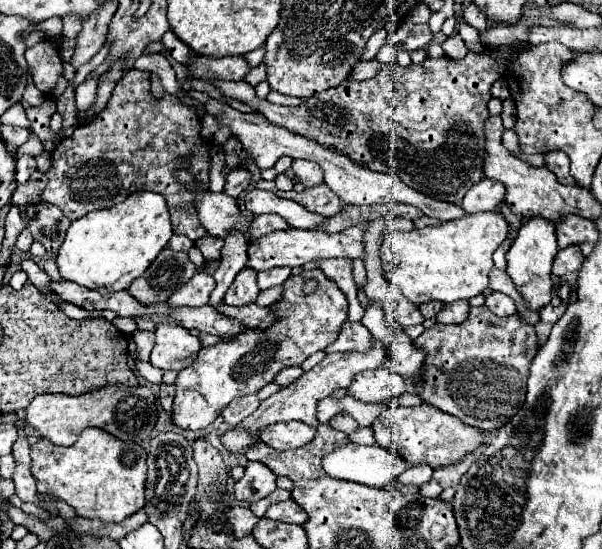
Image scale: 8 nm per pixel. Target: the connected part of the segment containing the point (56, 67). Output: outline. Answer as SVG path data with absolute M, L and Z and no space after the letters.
M39 42L25 50L25 60L33 70L35 86L47 96L55 90L57 80L63 74L63 64L57 54L55 42Z

